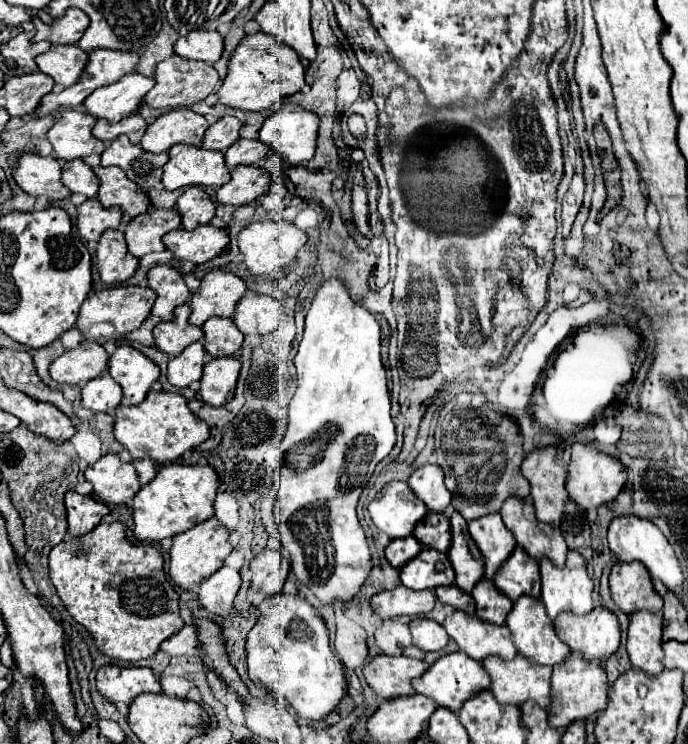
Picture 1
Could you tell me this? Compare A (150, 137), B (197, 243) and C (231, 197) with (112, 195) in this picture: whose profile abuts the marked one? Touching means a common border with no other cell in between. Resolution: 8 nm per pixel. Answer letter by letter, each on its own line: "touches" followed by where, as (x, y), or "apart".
A: apart
B: apart
C: apart

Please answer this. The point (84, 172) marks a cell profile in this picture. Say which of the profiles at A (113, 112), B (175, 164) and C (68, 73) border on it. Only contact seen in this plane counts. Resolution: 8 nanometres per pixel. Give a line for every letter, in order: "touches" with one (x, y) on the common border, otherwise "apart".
A: apart
B: apart
C: apart

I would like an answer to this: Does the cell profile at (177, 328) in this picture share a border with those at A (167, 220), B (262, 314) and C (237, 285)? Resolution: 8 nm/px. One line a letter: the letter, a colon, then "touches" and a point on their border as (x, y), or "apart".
A: apart
B: apart
C: touches (189, 315)

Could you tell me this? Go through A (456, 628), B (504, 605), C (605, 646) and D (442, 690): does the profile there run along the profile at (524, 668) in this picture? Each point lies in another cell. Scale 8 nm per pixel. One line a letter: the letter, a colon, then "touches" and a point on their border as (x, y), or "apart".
A: touches (499, 657)
B: apart
C: apart
D: touches (488, 674)

